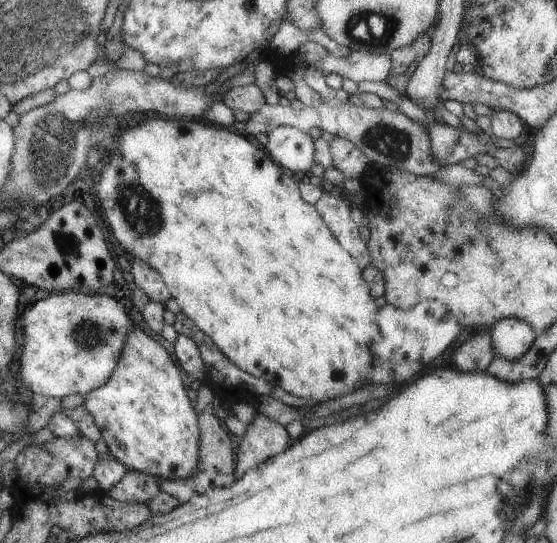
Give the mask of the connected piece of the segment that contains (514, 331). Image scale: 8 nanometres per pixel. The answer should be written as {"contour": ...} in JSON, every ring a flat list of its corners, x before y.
{"contour":[[503,317,491,328,492,358,519,359,535,339,535,330,525,321]]}

